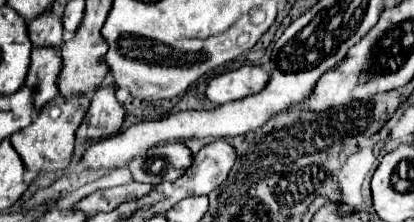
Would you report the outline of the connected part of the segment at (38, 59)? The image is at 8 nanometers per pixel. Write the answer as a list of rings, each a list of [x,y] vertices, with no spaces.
[[[45,46],[45,50],[33,48],[31,66],[29,66],[25,84],[35,88],[35,94],[33,94],[35,110],[41,110],[43,104],[47,104],[59,94],[57,78],[61,74],[61,62],[63,58],[59,54],[59,48],[57,50],[49,50],[49,46]]]

